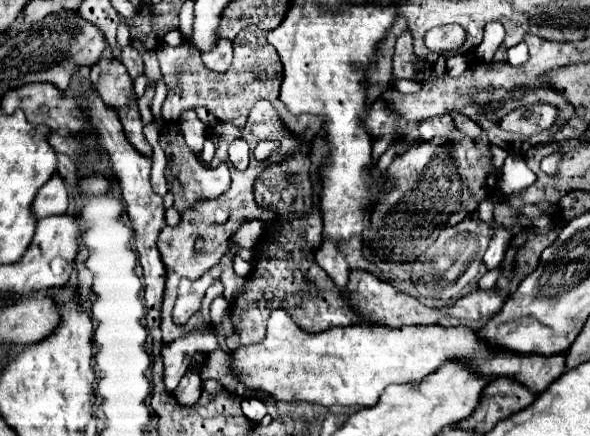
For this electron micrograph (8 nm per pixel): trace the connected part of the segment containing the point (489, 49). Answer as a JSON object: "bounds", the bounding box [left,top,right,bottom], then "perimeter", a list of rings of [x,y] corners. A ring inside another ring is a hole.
{"bounds":[476,22,505,63],"perimeter":[[[489,22],[484,28],[482,43],[476,48],[476,55],[485,63],[493,60],[494,54],[505,37],[505,29],[498,22]]]}

